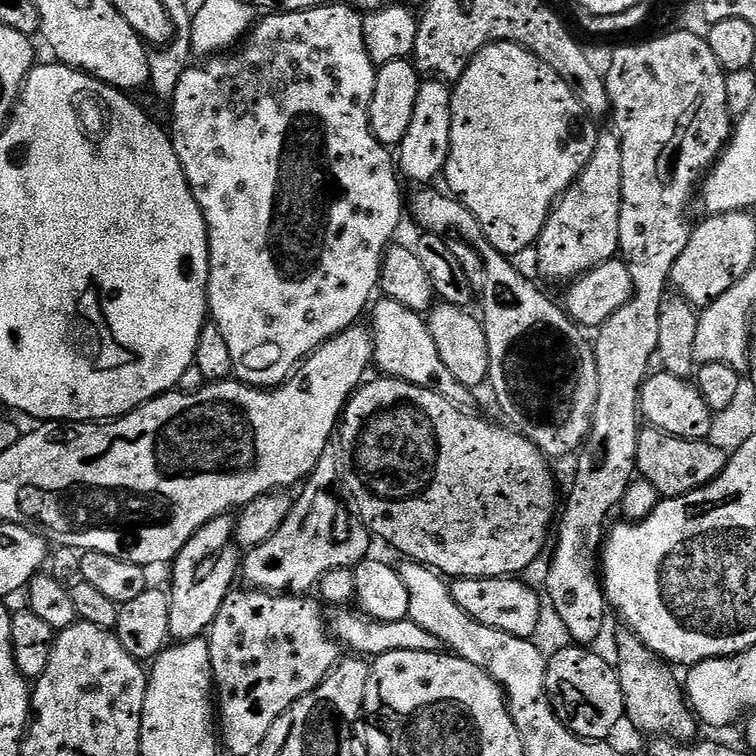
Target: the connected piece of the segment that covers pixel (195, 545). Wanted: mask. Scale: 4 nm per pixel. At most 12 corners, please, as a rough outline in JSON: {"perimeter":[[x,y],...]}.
{"perimeter":[[231,515],[170,565],[170,637],[211,629],[242,568]]}

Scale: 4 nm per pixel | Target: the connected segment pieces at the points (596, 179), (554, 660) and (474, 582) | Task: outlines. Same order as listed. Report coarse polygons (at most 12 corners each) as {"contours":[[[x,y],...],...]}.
{"contours":[[[601,131],[534,245],[571,282],[620,251],[622,150]],[[588,646],[547,657],[544,690],[580,740],[625,719],[620,673]],[[456,578],[454,602],[470,618],[532,640],[540,600],[523,579]]]}

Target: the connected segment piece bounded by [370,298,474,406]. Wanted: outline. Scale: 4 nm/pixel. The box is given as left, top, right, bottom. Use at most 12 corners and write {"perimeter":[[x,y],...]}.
{"perimeter":[[371,305],[372,359],[385,377],[468,406],[421,313]]}

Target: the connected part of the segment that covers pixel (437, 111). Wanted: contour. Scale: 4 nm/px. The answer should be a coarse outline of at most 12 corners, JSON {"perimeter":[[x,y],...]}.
{"perimeter":[[421,79],[398,172],[428,186],[450,154],[452,88]]}

